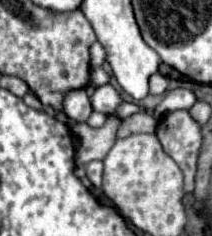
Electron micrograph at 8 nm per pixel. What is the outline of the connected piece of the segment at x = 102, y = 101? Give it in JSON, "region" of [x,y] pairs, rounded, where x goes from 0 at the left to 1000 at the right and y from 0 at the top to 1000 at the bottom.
{"region":[[[481,360],[425,403],[425,436],[434,436],[443,470],[472,470],[472,479],[509,487],[575,436],[575,419],[528,360]]]}

